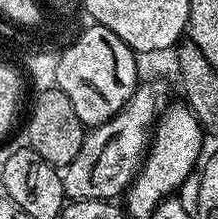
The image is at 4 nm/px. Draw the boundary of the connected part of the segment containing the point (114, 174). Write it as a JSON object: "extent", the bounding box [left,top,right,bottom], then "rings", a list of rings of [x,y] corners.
{"extent":[62,80,167,201],"rings":[[[143,80],[121,113],[105,121],[103,125],[93,126],[82,141],[80,155],[76,155],[76,159],[72,159],[72,163],[64,167],[62,182],[67,198],[70,201],[108,201],[121,198],[134,182],[135,175],[146,159],[152,130],[167,105],[165,83]]]}

